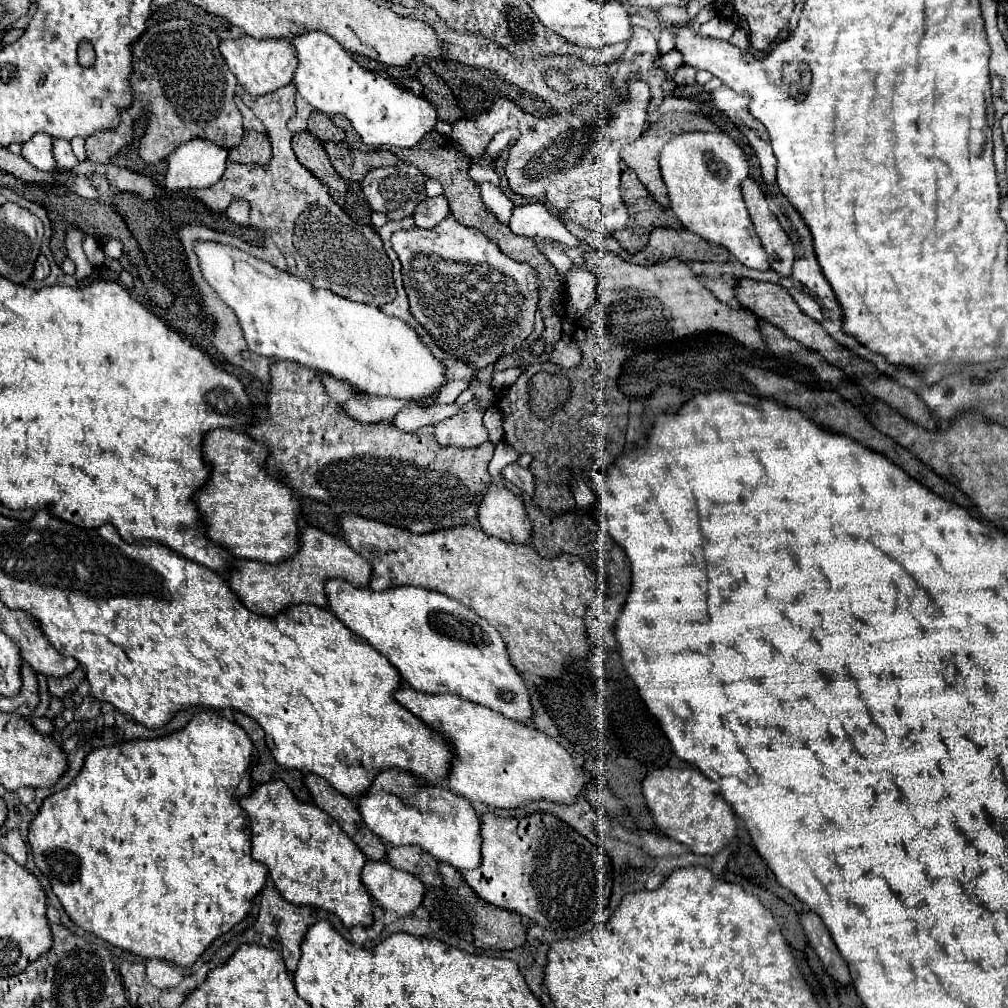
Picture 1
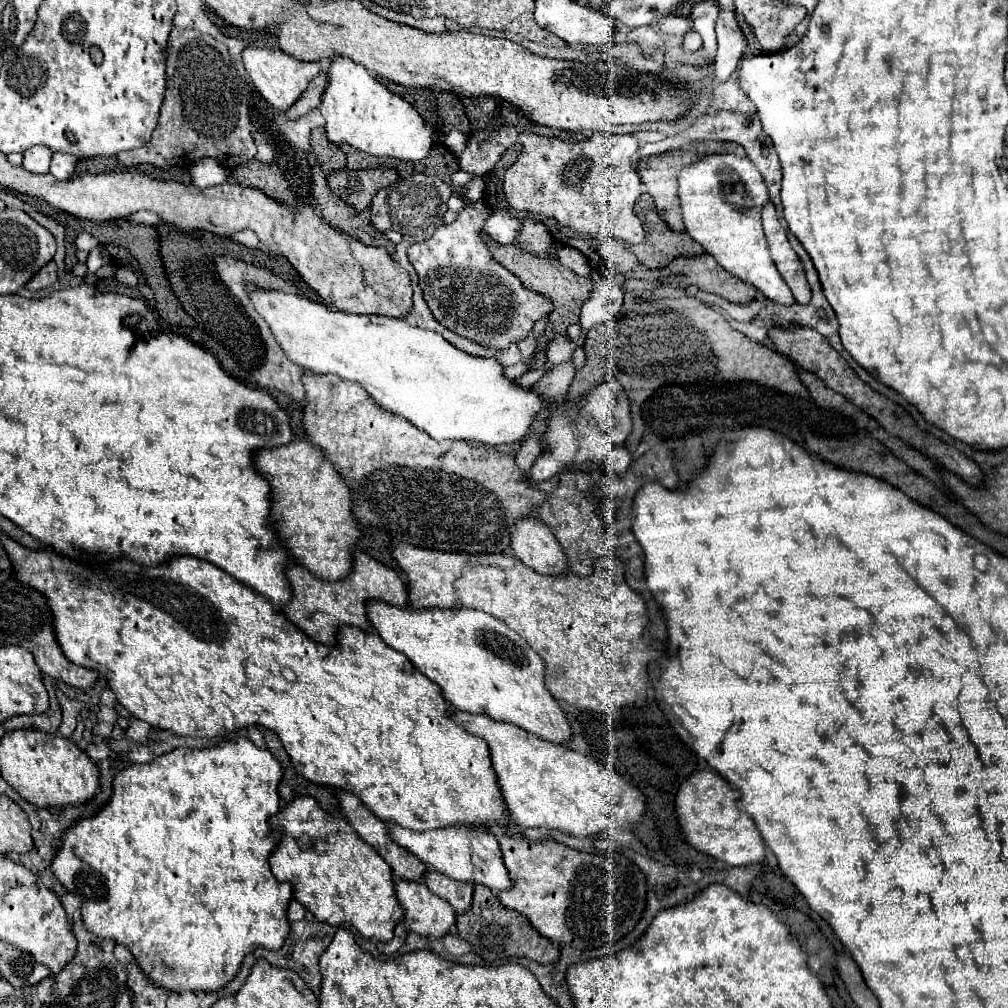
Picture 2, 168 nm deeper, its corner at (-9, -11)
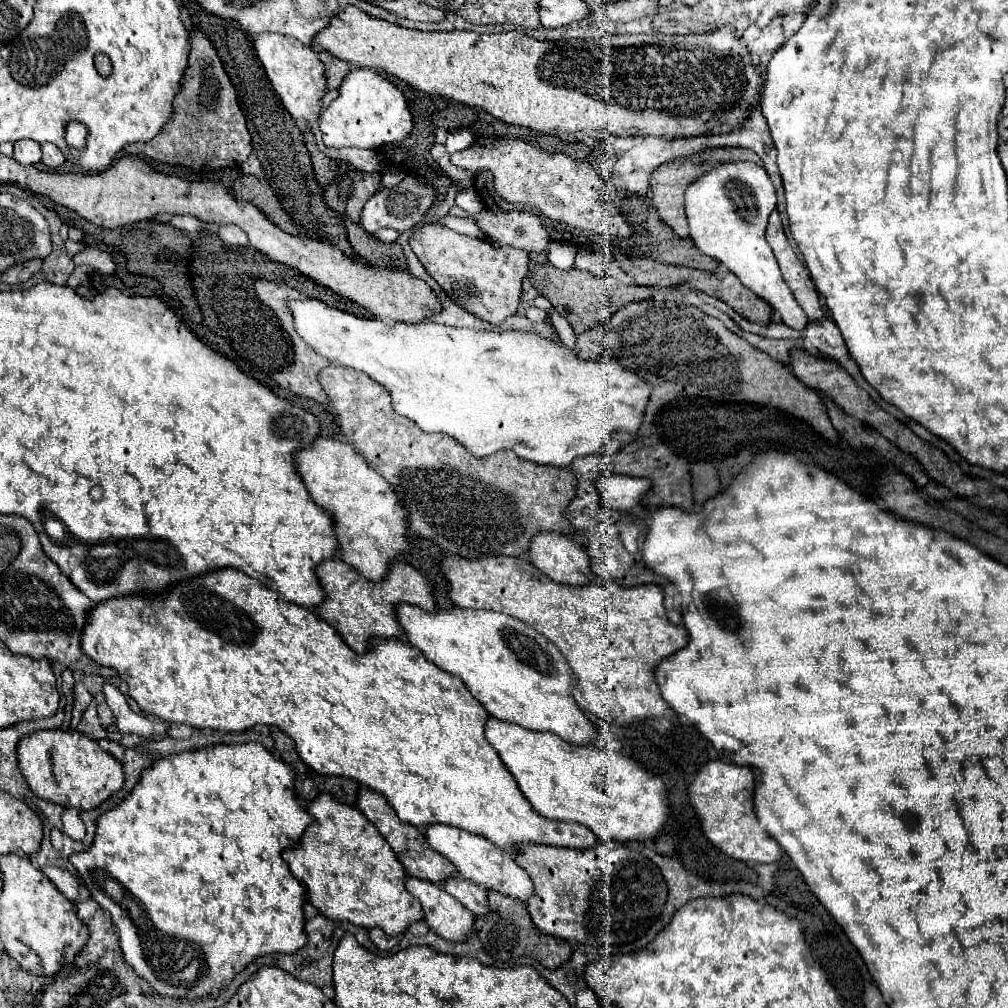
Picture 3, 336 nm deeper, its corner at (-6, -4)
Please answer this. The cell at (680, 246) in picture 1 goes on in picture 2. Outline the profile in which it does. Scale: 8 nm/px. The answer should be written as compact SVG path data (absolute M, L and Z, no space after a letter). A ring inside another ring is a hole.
M710 254L700 258L676 258L666 270L670 276L682 276L688 284L698 286L704 292L718 294L728 302L748 304L756 300L756 288L726 272Z

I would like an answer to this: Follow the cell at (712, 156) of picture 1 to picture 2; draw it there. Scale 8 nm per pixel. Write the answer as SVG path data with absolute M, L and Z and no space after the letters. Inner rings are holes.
M716 154L686 166L678 178L686 232L732 276L752 284L768 300L790 306L794 296L778 274L766 248L760 212L768 204L768 186L758 168L734 154Z

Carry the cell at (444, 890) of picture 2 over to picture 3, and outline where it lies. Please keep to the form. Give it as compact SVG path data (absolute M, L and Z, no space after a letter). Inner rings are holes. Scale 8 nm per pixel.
M461 875L445 879L443 889L455 899L459 899L473 915L487 913L487 889L463 879Z

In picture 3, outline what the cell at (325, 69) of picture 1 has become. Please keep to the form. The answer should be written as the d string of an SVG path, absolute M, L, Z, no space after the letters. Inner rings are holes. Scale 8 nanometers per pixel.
M349 69L339 85L339 97L321 113L319 129L327 147L375 149L387 143L401 143L409 137L413 117L405 95L373 69Z

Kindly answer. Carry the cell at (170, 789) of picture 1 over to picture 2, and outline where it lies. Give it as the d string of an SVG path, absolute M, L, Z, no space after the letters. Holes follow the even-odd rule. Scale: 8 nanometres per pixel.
M238 738L232 742L222 742L214 748L206 750L192 750L192 748L176 748L174 752L158 756L158 760L150 764L140 764L134 768L126 768L118 772L114 778L114 794L110 802L98 812L94 818L78 820L78 824L68 830L62 838L62 846L58 848L56 858L52 860L52 872L62 882L62 886L76 894L82 902L82 918L90 932L98 938L112 938L118 944L128 946L138 966L144 970L150 982L166 988L168 992L216 992L230 984L246 954L254 952L256 948L266 950L280 950L284 946L286 936L290 934L290 922L286 918L288 904L292 900L292 886L290 882L276 882L268 856L278 844L278 828L270 828L270 816L280 812L280 796L278 784L282 780L282 766L280 762L264 748L254 746L248 738Z

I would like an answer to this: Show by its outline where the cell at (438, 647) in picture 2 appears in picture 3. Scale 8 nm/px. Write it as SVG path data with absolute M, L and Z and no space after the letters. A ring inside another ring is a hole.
M399 603L395 605L395 615L405 639L417 647L427 661L451 675L459 675L489 715L531 731L551 731L575 745L587 745L595 739L597 731L593 723L571 697L571 669L559 649L533 627L499 611L459 607L423 611L415 605Z

